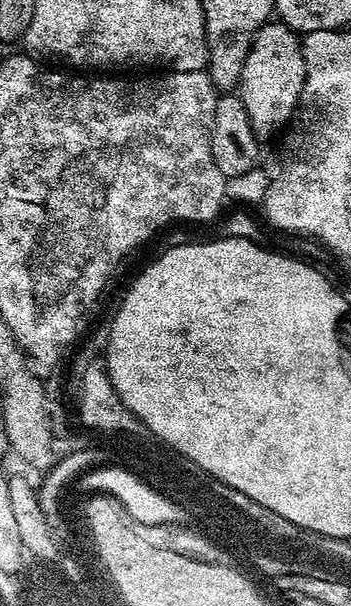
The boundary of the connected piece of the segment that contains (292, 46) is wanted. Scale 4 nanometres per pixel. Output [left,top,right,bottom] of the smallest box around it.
[238,20,305,140]

